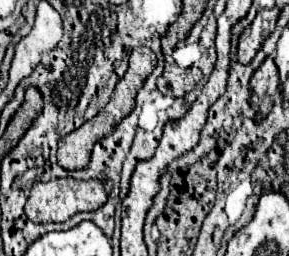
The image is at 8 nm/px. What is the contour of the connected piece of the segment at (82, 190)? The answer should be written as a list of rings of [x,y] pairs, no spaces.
[[[61,178],[51,182],[39,182],[33,186],[29,200],[25,204],[25,214],[31,222],[65,222],[77,212],[93,212],[107,202],[107,194],[99,180],[75,180],[75,178]]]

